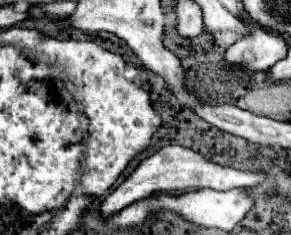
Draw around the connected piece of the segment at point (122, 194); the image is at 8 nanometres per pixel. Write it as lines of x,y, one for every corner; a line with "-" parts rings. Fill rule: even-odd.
164,146
162,150
158,150
154,156
142,160
138,164
138,168
118,186
114,188
102,202
98,208
100,218
108,218
116,212
120,212
122,208
126,208
128,204
148,198
154,192
172,192
172,190
198,190
198,188
214,188
214,190
232,190
232,188
252,188
262,184
268,178
268,174
264,170
252,170
252,172
244,172
244,170
236,170
224,164
218,164
190,148
184,146

